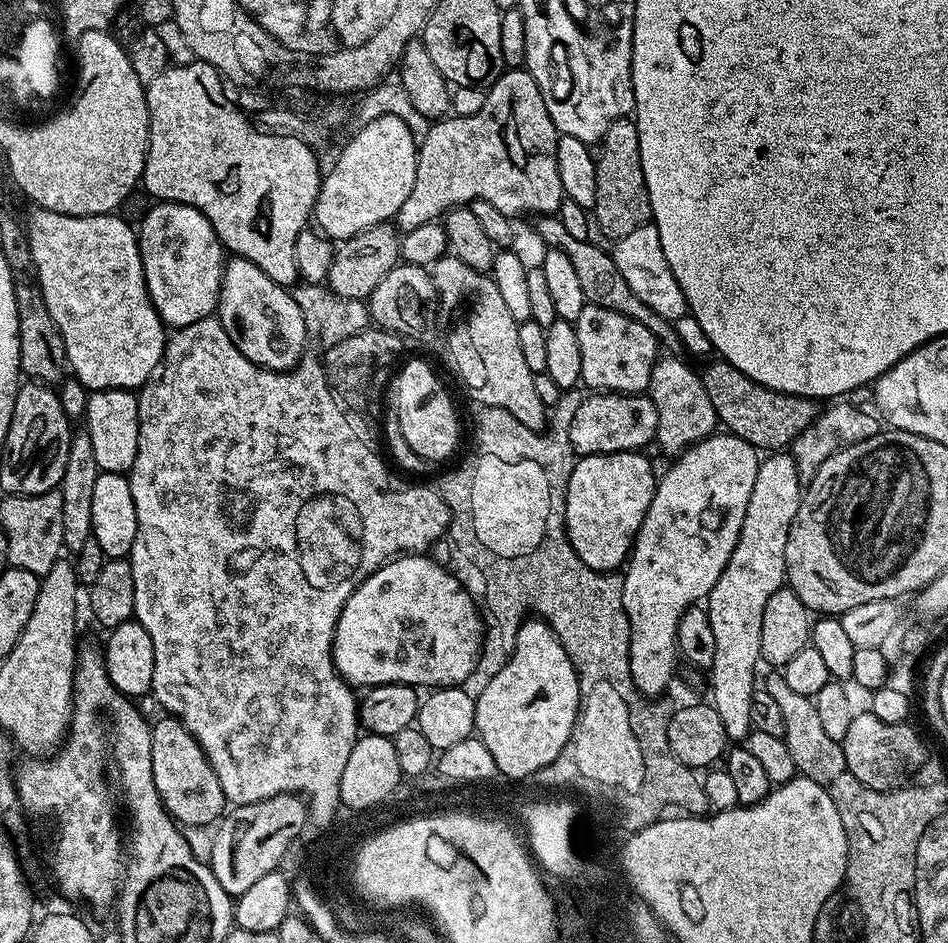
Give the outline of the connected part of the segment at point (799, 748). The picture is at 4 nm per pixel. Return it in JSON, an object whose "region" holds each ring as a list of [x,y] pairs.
{"region":[[[780,674],[769,678],[766,690],[770,698],[778,702],[778,707],[782,709],[782,718],[786,718],[783,738],[790,750],[790,758],[794,758],[797,773],[824,785],[825,788],[834,786],[834,784],[842,786],[840,778],[850,782],[842,744],[826,734],[821,719],[818,718],[818,710],[813,697],[798,694],[798,690],[790,690],[790,686],[786,686],[783,675]]]}

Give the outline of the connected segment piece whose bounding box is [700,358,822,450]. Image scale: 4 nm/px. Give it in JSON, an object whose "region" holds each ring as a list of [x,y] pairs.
{"region":[[[723,358],[713,359],[700,372],[700,381],[702,386],[706,386],[706,395],[710,398],[710,406],[714,406],[717,421],[721,425],[724,424],[731,435],[742,438],[751,448],[757,450],[784,450],[787,449],[798,438],[798,434],[802,434],[802,430],[806,430],[816,417],[820,415],[822,408],[811,396],[795,396],[789,392],[779,392],[773,388],[762,386],[758,382],[754,382],[746,374],[742,374],[742,370],[738,370],[727,360]]]}

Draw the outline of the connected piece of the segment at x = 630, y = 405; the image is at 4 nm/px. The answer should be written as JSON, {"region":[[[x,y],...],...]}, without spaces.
{"region":[[[593,391],[588,394],[588,397],[581,402],[580,405],[575,405],[572,408],[572,421],[568,427],[568,441],[572,447],[573,453],[577,457],[581,456],[597,456],[598,454],[606,454],[607,452],[635,452],[637,450],[647,449],[647,444],[650,445],[656,438],[656,427],[658,426],[658,410],[654,410],[654,402],[646,394],[633,394],[631,392],[597,392]]]}

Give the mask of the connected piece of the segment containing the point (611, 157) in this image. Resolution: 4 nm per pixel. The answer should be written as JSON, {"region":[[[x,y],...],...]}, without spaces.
{"region":[[[632,118],[615,120],[604,132],[603,140],[598,144],[596,156],[596,201],[591,211],[594,224],[609,242],[626,238],[626,234],[638,230],[638,226],[649,223],[652,218],[650,194],[642,170],[642,146],[638,138],[636,121]]]}

